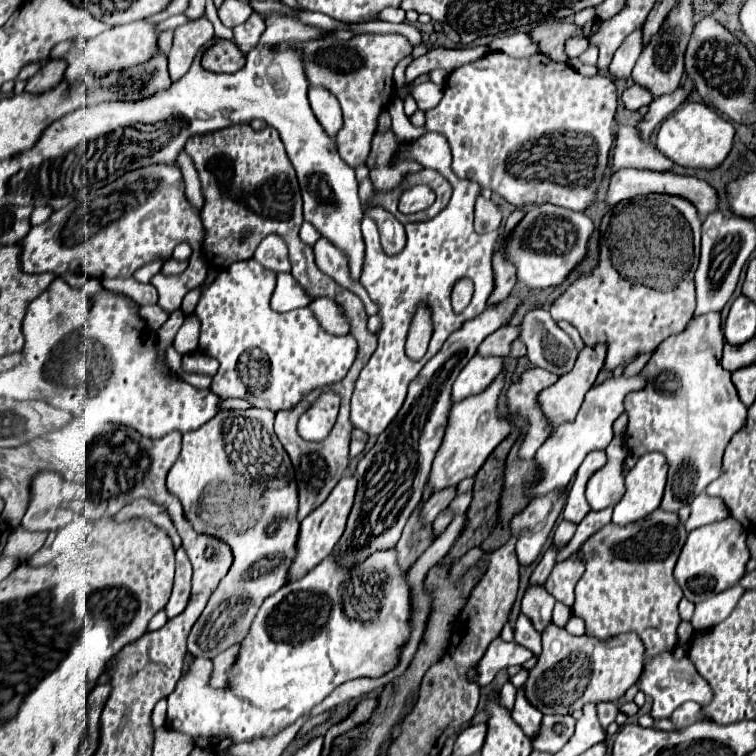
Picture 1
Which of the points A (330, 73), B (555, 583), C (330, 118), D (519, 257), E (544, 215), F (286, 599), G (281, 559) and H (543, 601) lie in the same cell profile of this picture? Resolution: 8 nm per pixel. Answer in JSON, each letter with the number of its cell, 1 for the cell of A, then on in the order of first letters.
{"A":1,"B":2,"C":3,"D":4,"E":4,"F":5,"G":6,"H":7}

